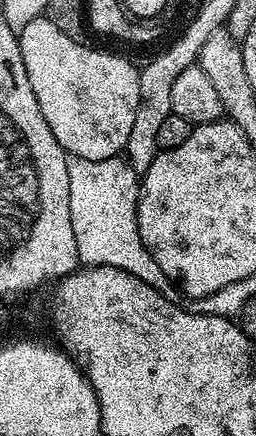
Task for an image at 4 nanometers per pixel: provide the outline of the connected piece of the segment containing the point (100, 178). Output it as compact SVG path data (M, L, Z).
M67 156L66 162L68 163L68 211L72 213L72 235L76 235L79 262L83 266L116 267L148 283L154 289L169 290L168 287L171 288L172 285L170 278L164 275L164 271L160 271L160 263L156 263L156 259L148 255L148 247L144 247L140 239L138 230L139 174L134 173L128 161L121 156L110 157L107 161Z

